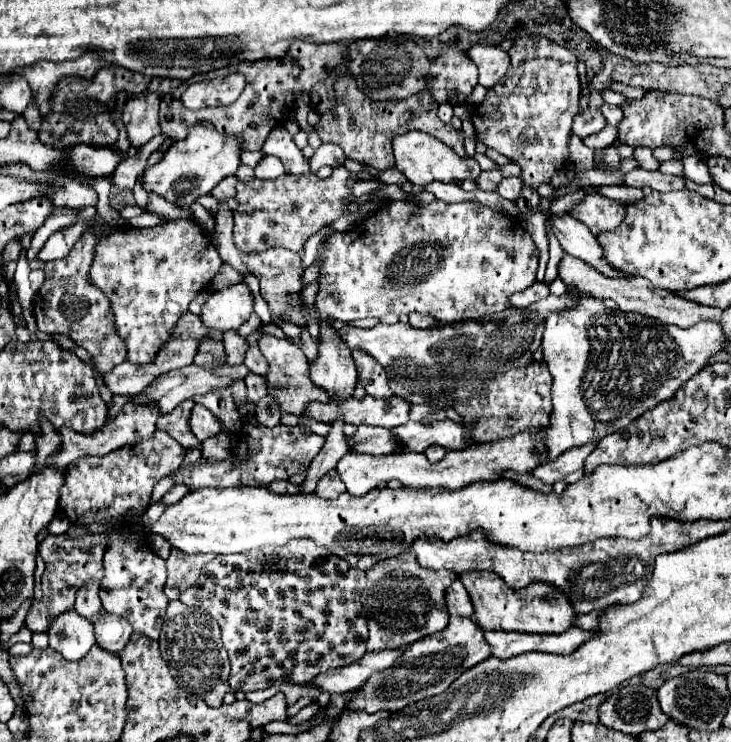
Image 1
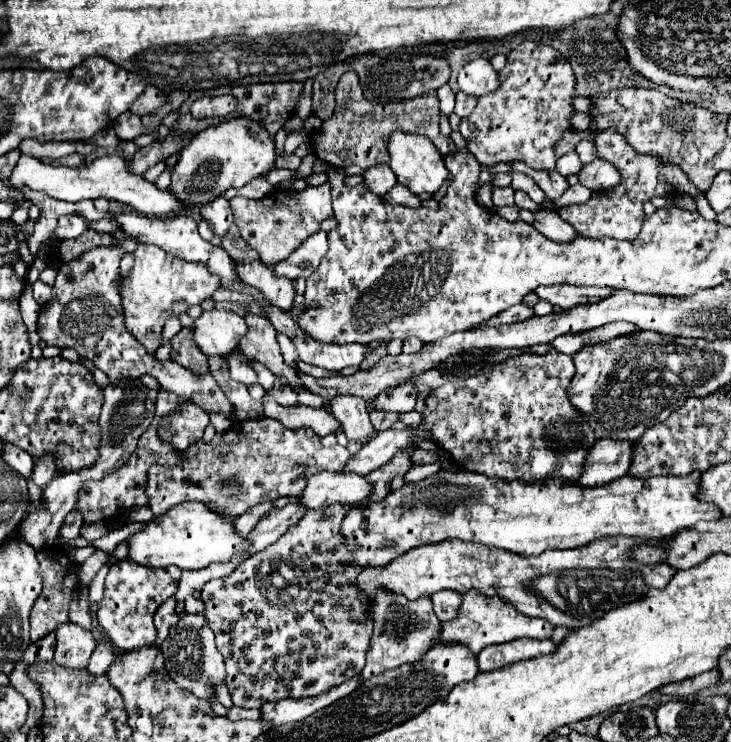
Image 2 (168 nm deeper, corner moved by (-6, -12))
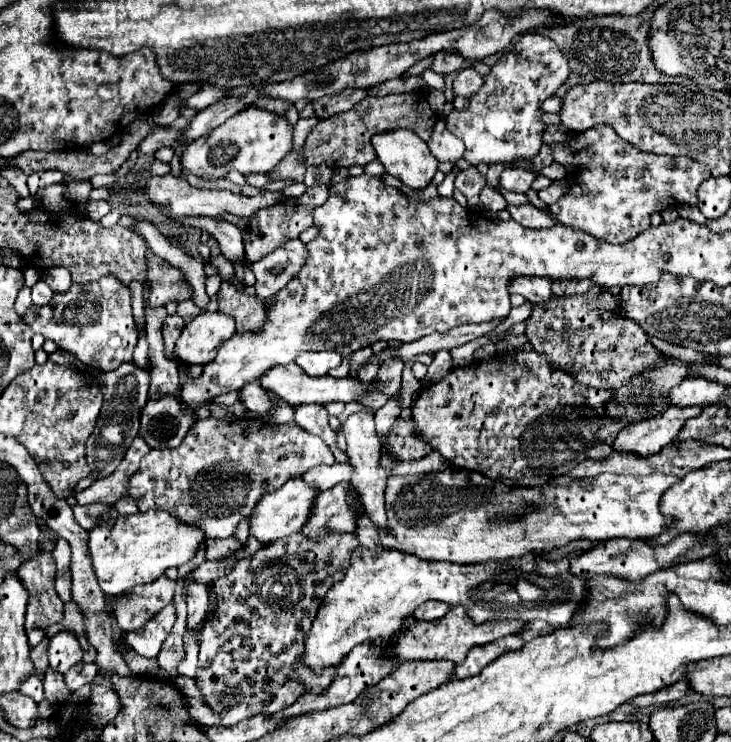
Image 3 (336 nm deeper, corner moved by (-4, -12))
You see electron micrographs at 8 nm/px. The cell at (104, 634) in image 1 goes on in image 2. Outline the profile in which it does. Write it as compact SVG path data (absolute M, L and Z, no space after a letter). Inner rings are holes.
M100 642L98 648L92 652L92 658L90 658L86 670L92 672L92 674L96 674L96 676L98 676L98 674L104 674L104 672L108 670L108 664L112 664L114 660L116 660L116 658L114 658L110 646L108 646L106 642Z

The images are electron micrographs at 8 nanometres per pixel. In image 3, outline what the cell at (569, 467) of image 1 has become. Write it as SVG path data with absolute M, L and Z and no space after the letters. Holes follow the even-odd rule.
M706 404L690 408L668 408L662 416L628 424L628 428L622 428L618 438L614 440L614 450L636 456L656 454L672 442L684 420L698 416L704 406Z

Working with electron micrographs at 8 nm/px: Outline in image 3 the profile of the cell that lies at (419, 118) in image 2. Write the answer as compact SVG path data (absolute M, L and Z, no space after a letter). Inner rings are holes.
M406 92L406 94L388 94L382 98L370 96L364 98L362 102L358 102L354 108L346 110L346 112L338 112L326 120L320 120L312 132L306 138L304 144L304 154L308 158L300 160L300 152L290 152L282 164L278 164L278 168L274 168L274 172L270 172L270 176L274 180L280 178L294 178L296 182L304 180L304 172L308 166L318 166L318 164L328 164L332 168L332 162L338 168L352 168L352 166L364 166L368 162L372 162L374 156L374 148L370 138L378 132L388 132L388 130L396 130L396 128L410 128L414 130L422 140L430 140L434 124L438 122L438 116L430 110L430 104L426 100L424 92Z

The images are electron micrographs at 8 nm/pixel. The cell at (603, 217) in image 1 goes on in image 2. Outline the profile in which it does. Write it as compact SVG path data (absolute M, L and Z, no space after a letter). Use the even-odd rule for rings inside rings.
M600 130L594 138L594 144L598 148L598 158L614 164L622 178L620 184L610 190L592 192L592 198L588 202L558 208L560 218L566 220L570 226L574 226L580 236L588 236L588 238L610 236L616 240L634 240L644 222L644 210L642 210L644 202L652 200L654 196L690 194L692 198L698 198L700 194L704 194L690 182L690 178L684 174L680 166L664 164L656 156L644 156L634 152L634 148L616 130Z

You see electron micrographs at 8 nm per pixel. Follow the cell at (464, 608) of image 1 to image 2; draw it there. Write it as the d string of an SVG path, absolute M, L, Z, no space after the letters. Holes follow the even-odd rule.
M436 592L432 596L432 608L438 616L438 620L452 620L452 616L460 608L462 596L454 596L452 592Z

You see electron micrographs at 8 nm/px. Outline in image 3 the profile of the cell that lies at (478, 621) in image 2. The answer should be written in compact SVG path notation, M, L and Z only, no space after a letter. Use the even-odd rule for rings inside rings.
M454 606L438 620L416 622L412 628L408 628L398 638L398 644L394 644L392 652L400 660L452 660L456 664L462 664L462 660L466 660L466 652L470 652L470 648L494 642L494 640L510 636L510 634L518 634L522 630L524 630L524 622L520 622L520 620L496 620L496 622L486 622L486 624L474 624L466 616L462 606Z

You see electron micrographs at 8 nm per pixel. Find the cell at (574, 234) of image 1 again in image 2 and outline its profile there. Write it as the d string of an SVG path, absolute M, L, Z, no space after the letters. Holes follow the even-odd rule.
M536 210L532 226L540 230L546 238L556 242L568 242L576 238L576 230L568 222L564 222L554 210Z

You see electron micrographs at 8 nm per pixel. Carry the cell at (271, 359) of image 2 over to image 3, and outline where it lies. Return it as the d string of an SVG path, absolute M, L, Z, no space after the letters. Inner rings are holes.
M222 282L218 296L220 312L234 316L238 332L258 332L262 328L262 320L266 320L264 300L238 290L230 282Z

